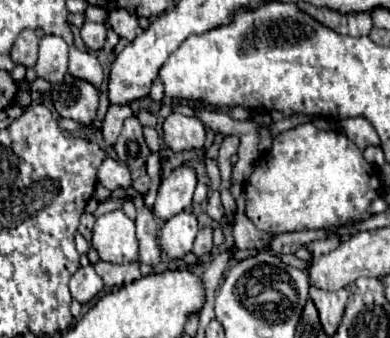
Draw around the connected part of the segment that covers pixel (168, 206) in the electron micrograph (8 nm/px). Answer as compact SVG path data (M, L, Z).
M180 166L170 172L168 178L162 180L158 188L158 196L152 212L160 220L168 220L176 216L184 208L192 204L192 194L196 188L196 170L188 166Z

